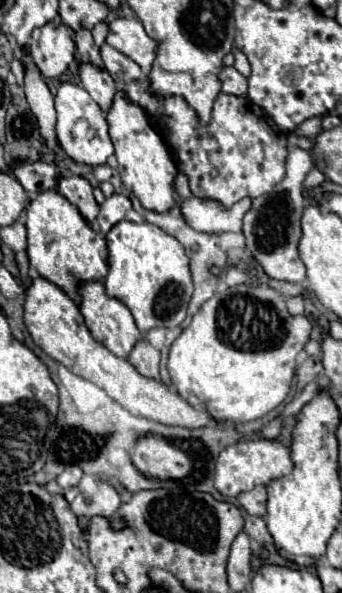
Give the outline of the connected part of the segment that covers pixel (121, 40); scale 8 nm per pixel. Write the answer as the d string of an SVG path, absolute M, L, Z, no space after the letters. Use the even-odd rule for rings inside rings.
M122 17L114 19L110 23L110 33L106 43L124 53L126 57L130 57L132 61L136 61L144 71L144 75L150 73L158 51L158 41L146 35L138 19L122 19Z

